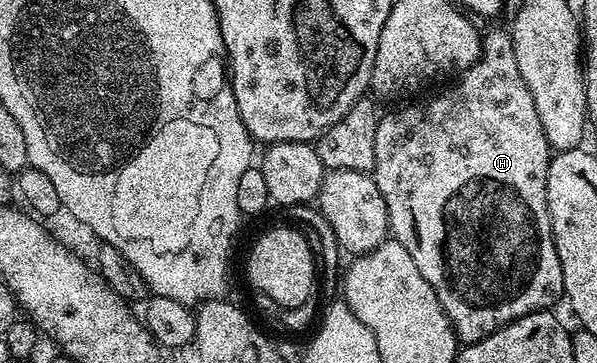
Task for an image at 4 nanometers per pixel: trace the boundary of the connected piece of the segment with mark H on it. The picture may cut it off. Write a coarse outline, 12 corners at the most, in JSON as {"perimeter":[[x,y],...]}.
{"perimeter":[[509,28],[383,112],[390,233],[459,342],[563,296]]}

